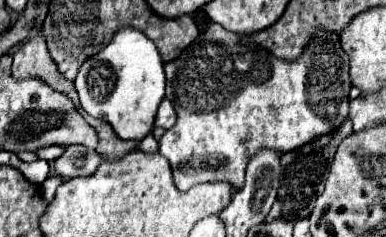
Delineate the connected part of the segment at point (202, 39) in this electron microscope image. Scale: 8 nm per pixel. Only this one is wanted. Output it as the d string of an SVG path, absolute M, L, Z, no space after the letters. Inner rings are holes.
M210 24L210 28L206 32L202 32L188 48L184 48L178 58L164 64L164 70L166 70L166 98L172 102L172 106L178 114L178 120L162 136L160 154L170 160L170 166L174 170L176 186L180 190L188 190L190 186L194 186L198 182L214 182L214 180L218 182L218 180L222 180L222 182L230 182L234 188L242 188L244 168L246 168L246 162L250 160L250 156L254 154L254 150L266 146L266 148L274 148L278 152L286 152L286 150L294 150L294 146L302 146L302 144L310 142L310 138L316 138L318 134L336 130L348 116L348 92L352 88L350 78L348 78L348 68L350 68L350 58L340 46L340 36L334 34L334 32L326 32L322 28L318 28L314 32L314 38L310 38L310 42L304 46L302 54L296 60L282 60L282 58L276 58L270 52L266 52L262 46L254 46L254 50L252 50L248 46L248 36L246 34L234 34L234 32L224 30L220 24Z

